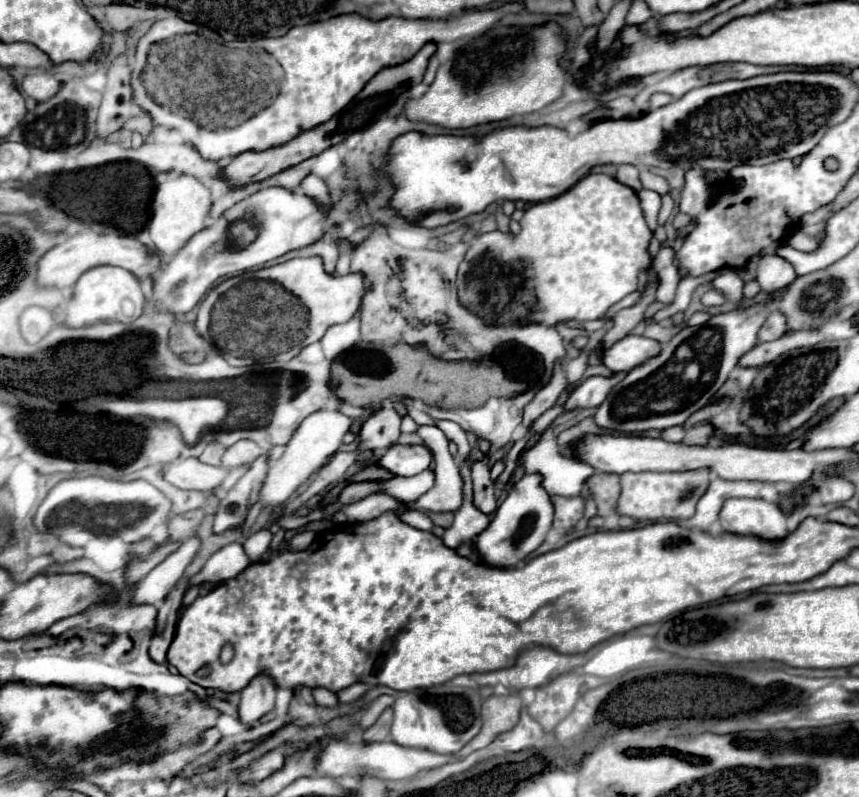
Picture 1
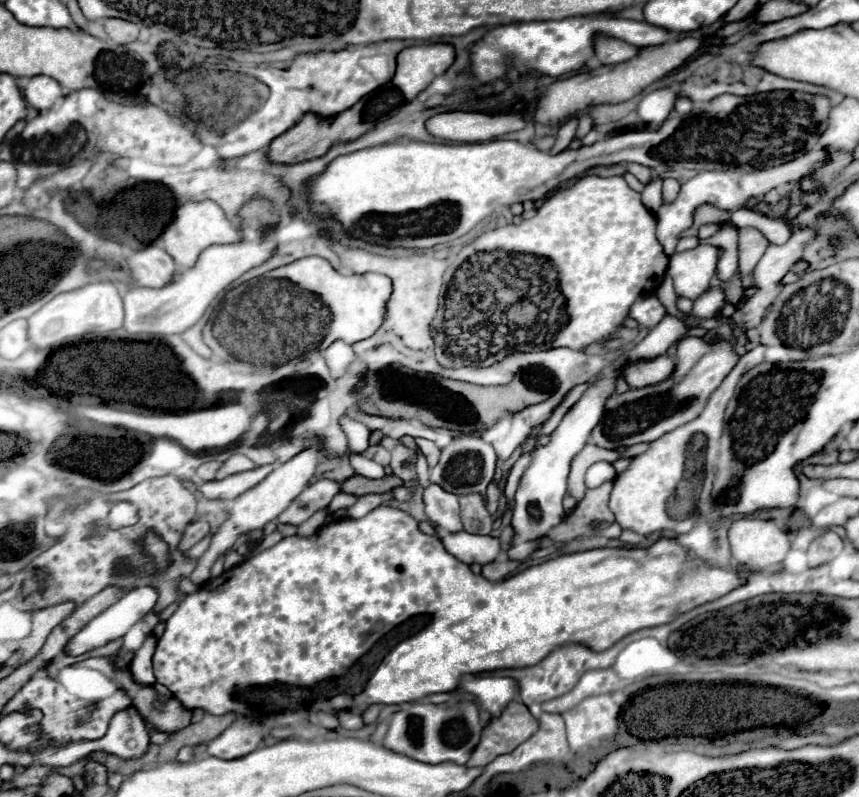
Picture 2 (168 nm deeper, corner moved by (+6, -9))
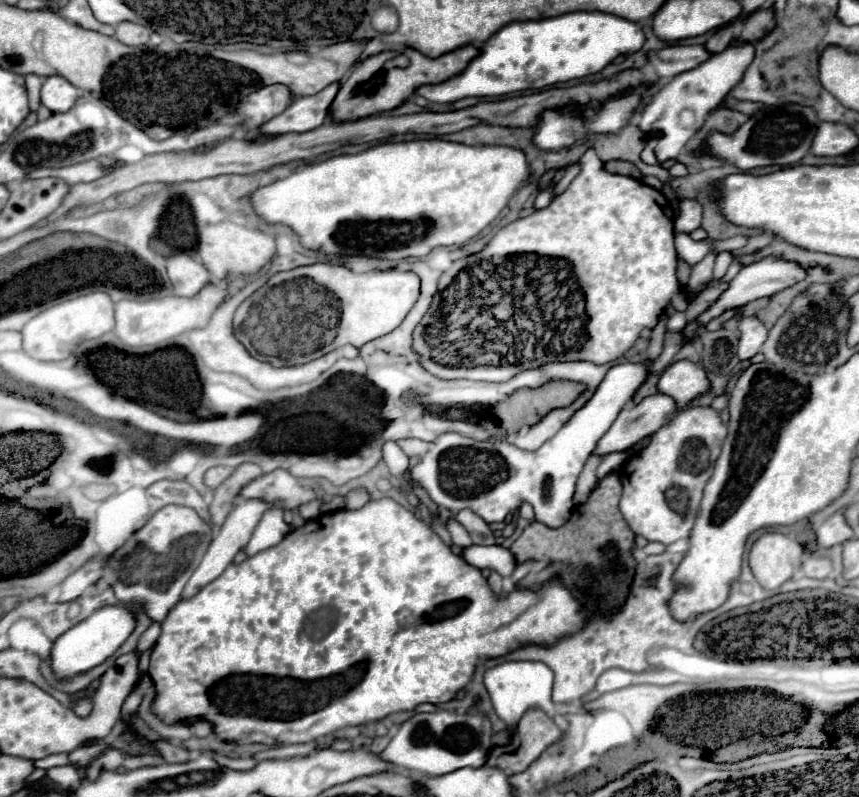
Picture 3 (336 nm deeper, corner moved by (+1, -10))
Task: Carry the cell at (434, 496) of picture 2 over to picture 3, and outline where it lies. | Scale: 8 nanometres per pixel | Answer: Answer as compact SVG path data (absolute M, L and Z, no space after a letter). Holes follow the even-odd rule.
M449 518L449 520L447 520L447 530L449 530L449 534L451 534L453 544L457 544L457 546L461 546L461 548L473 544L469 532L465 532L465 528L461 528L461 524L457 524L457 520Z

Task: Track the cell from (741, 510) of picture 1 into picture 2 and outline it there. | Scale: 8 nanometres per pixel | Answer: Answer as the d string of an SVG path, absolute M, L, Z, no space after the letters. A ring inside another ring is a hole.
M736 519L728 533L734 561L746 571L766 571L782 563L790 549L786 531L776 521Z

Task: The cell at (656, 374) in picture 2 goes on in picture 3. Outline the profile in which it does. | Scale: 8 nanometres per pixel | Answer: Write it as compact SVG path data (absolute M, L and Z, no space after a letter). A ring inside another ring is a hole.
M679 360L661 374L657 390L675 398L677 408L685 408L695 396L709 390L709 380L703 368L689 360Z

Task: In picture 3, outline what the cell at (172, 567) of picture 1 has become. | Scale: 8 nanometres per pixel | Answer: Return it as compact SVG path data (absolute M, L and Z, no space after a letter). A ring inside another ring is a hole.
M103 606L89 618L81 620L77 626L61 634L51 648L51 668L59 680L67 680L79 672L85 672L101 662L105 662L135 630L135 614L125 606Z

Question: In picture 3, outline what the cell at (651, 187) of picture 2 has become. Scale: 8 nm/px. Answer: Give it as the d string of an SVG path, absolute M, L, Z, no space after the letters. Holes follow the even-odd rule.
M739 44L739 46L729 46L727 50L713 54L707 62L703 62L701 66L689 70L689 72L681 72L677 74L669 84L665 84L641 110L641 114L637 116L637 124L643 132L657 132L657 136L649 136L647 142L655 142L655 156L657 162L663 164L669 158L675 158L685 142L703 126L707 114L717 108L721 104L723 98L727 98L729 90L737 86L737 82L741 80L745 68L751 64L755 54L753 44Z

